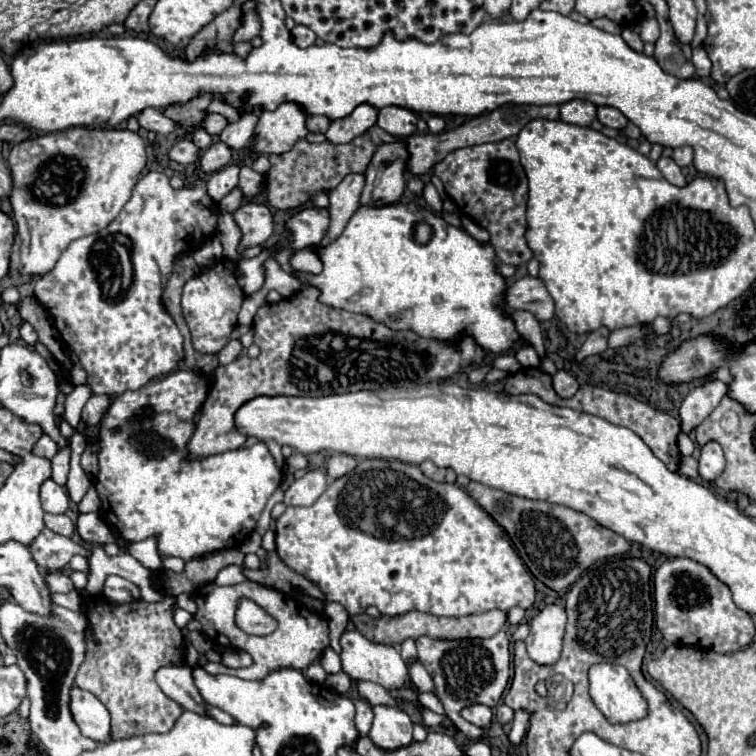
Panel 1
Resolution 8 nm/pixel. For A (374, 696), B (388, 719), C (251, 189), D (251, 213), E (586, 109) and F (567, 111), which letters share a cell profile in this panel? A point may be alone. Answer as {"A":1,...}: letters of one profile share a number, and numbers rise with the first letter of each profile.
{"A":1,"B":2,"C":3,"D":4,"E":5,"F":5}

